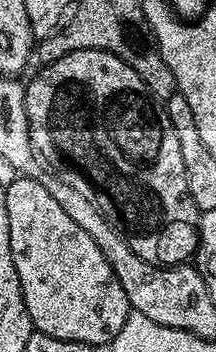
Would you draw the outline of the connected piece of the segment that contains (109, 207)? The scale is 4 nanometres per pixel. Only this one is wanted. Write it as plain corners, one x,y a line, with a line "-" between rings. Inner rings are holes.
74,50
73,52
67,52
62,58
58,58
53,64
43,65
39,69
41,72
33,78
32,81
27,81
26,87
24,89
24,105
26,106
26,118
28,119
28,133
32,139
32,147
40,150
44,148
49,148
52,152
57,152
64,160
69,160
72,164
80,164
84,160
84,164
88,169
86,169
86,175
89,182
92,183
92,189
96,195
96,204
102,210
102,214
110,221
111,224
116,225
116,231
124,237
124,241
130,246
130,250
134,250
134,254
138,254
138,258
142,258
146,262
151,264
158,264
161,266
180,266
185,262
191,261
196,254
196,247
200,244
200,214
199,208
194,206
194,198
190,198
190,186
186,186
186,166
182,162
182,150
178,146
178,134
174,134
174,126
170,126
170,118
161,108
161,105
157,101
153,100
152,96
146,90
146,86
142,82
142,78
138,78
138,74
134,74
134,70
130,70
130,66
126,66
126,62
122,62
122,58
118,58
114,54
110,54
106,50

